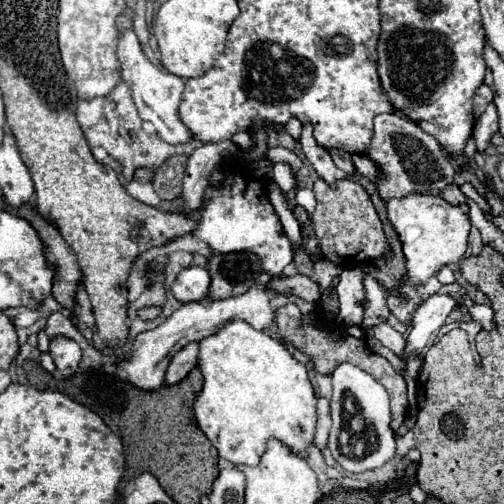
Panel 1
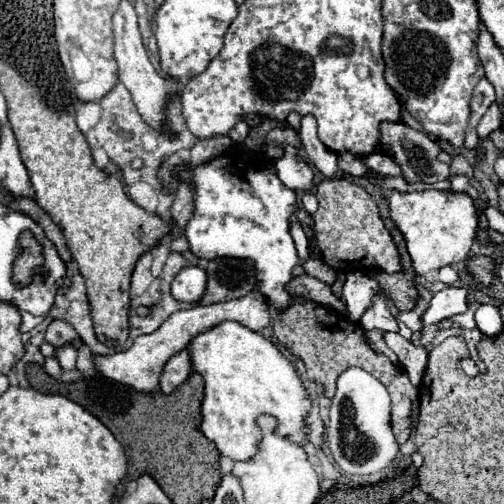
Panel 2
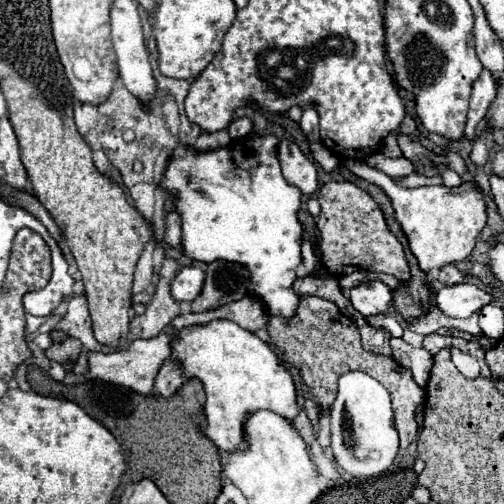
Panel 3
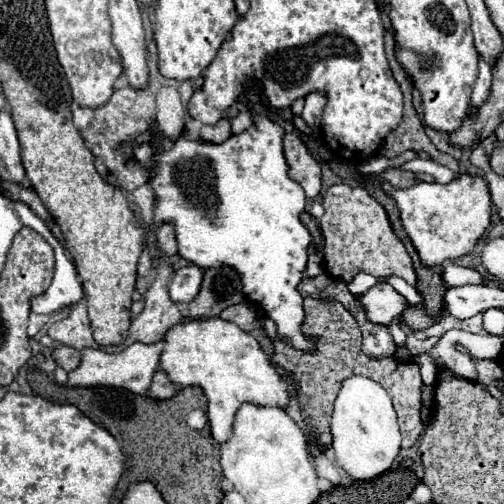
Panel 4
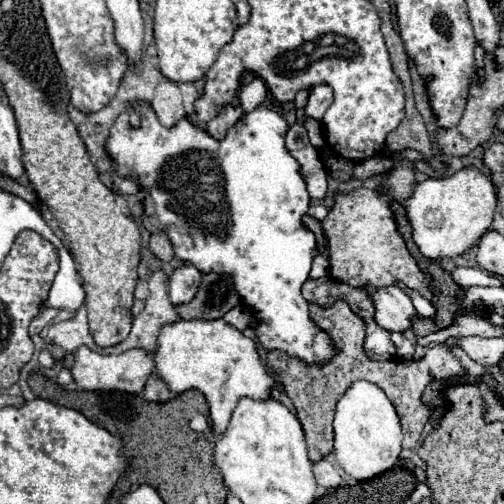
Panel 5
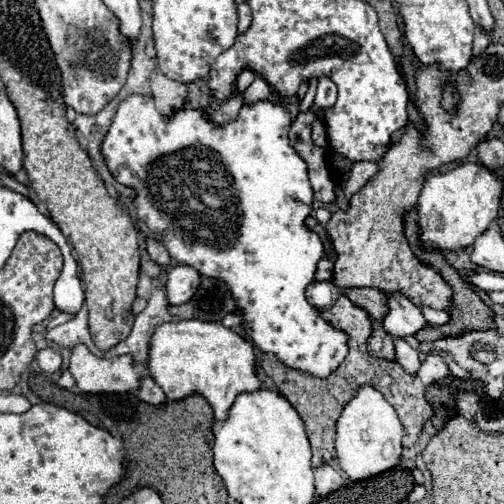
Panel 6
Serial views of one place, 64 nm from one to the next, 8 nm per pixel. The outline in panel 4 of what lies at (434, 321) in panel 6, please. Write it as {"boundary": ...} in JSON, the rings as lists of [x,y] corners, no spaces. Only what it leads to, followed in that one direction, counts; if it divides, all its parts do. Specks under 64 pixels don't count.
{"boundary":[[[392,276],[392,278],[384,278],[386,282],[390,282],[412,306],[422,306],[424,304],[424,298],[420,296],[420,292],[418,290],[414,290],[406,280],[402,280],[402,278],[398,278],[398,276]]]}

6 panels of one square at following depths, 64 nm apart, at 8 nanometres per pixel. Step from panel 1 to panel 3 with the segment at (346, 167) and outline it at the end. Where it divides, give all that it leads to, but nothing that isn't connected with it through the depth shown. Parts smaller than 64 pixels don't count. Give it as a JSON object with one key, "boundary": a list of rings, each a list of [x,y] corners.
{"boundary":[[[348,160],[346,166],[350,172],[380,186],[390,196],[392,206],[396,210],[396,220],[400,222],[404,234],[408,236],[410,250],[418,258],[418,264],[424,272],[432,268],[442,268],[444,264],[452,264],[470,256],[488,220],[486,200],[474,182],[462,182],[460,186],[454,188],[448,186],[402,188],[384,172],[370,168],[358,160]]]}

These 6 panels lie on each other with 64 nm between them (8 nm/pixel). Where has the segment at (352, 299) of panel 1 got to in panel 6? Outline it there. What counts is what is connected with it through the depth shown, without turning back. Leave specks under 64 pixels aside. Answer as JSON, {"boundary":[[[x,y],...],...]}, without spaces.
{"boundary":[[[390,294],[388,296],[388,316],[384,318],[384,330],[394,338],[416,336],[416,332],[428,328],[424,314],[416,308],[406,296]]]}

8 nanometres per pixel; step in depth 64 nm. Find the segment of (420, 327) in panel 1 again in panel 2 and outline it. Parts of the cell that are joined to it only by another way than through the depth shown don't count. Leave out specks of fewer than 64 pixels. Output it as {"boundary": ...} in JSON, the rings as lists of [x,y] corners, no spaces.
{"boundary":[[[448,286],[440,292],[434,294],[428,310],[424,312],[424,330],[420,334],[420,340],[428,344],[432,336],[438,332],[438,324],[444,318],[464,314],[468,310],[468,290],[466,288],[456,288]]]}

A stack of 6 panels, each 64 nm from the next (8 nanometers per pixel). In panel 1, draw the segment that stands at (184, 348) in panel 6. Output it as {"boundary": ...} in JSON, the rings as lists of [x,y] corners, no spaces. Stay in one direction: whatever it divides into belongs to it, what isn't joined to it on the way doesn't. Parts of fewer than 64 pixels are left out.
{"boundary":[[[244,320],[224,324],[216,334],[202,338],[198,348],[204,392],[196,396],[194,412],[218,454],[234,464],[256,466],[266,440],[278,438],[304,458],[316,430],[316,396],[306,366],[294,360],[280,340],[254,330]]]}

